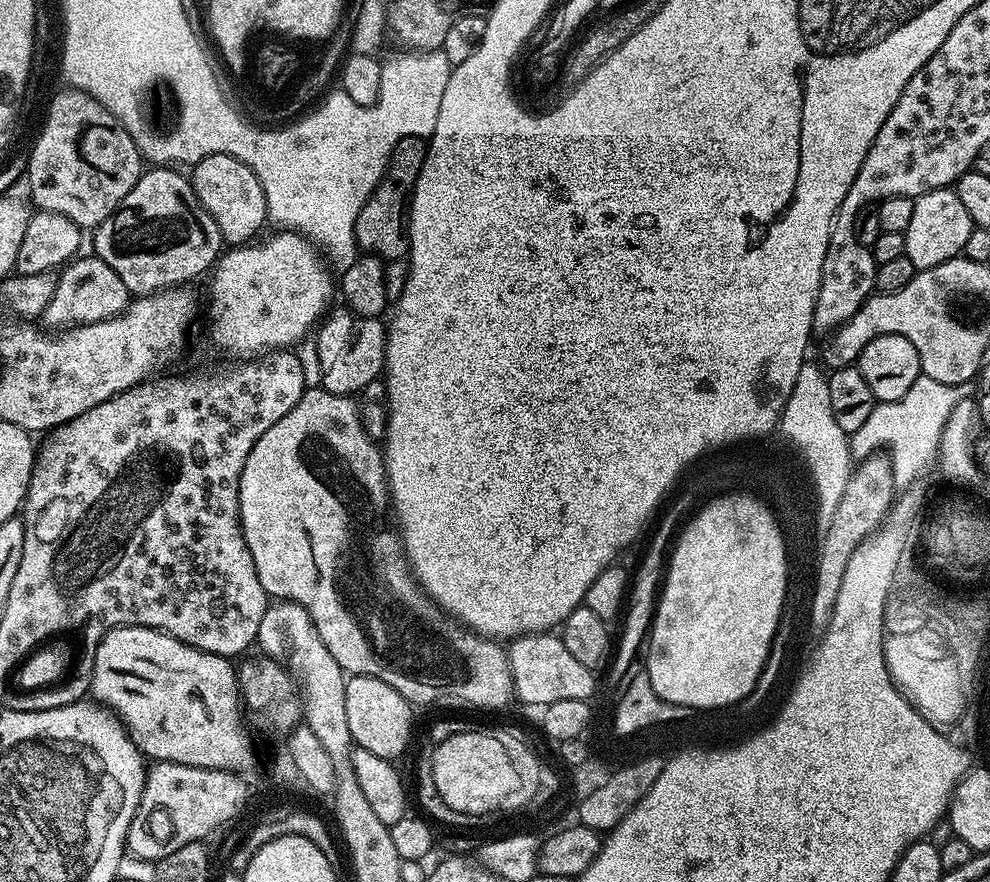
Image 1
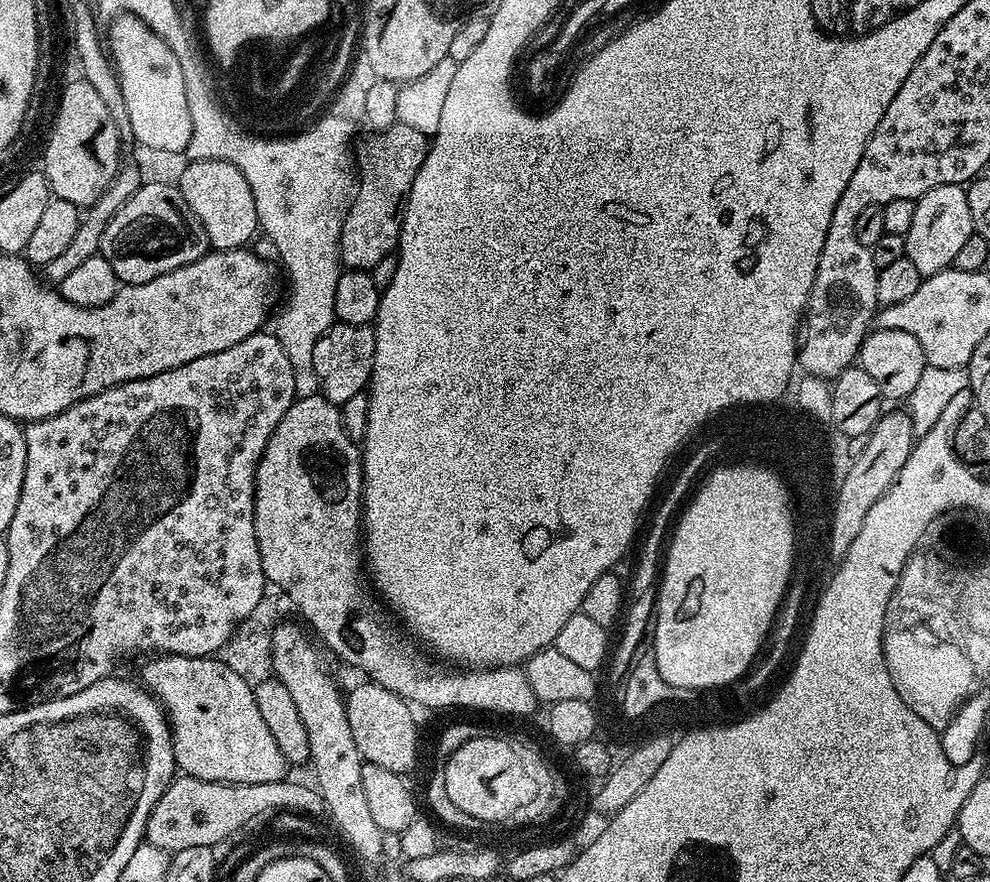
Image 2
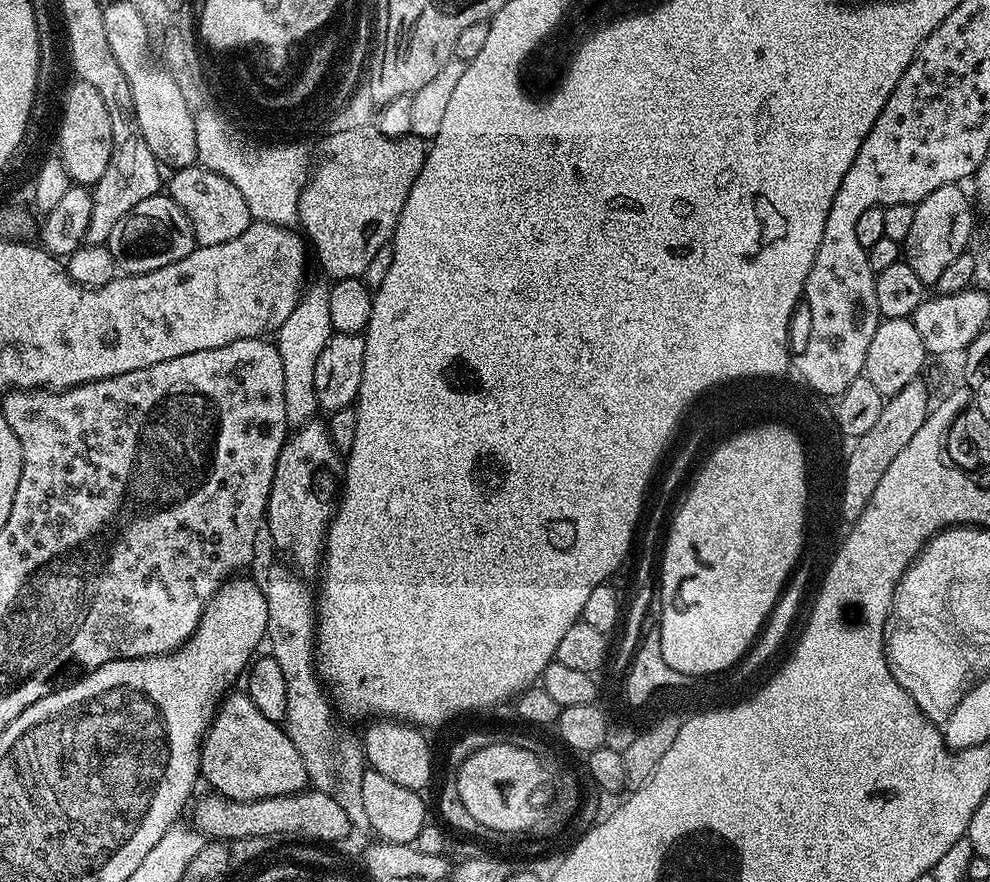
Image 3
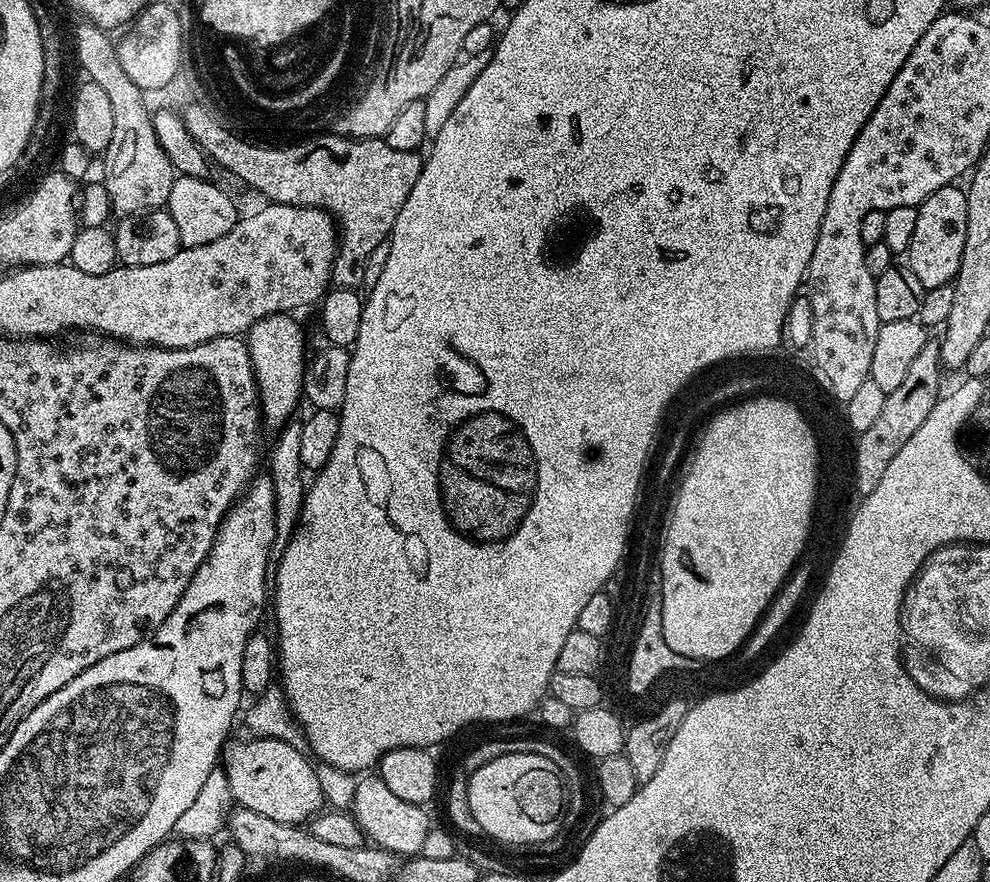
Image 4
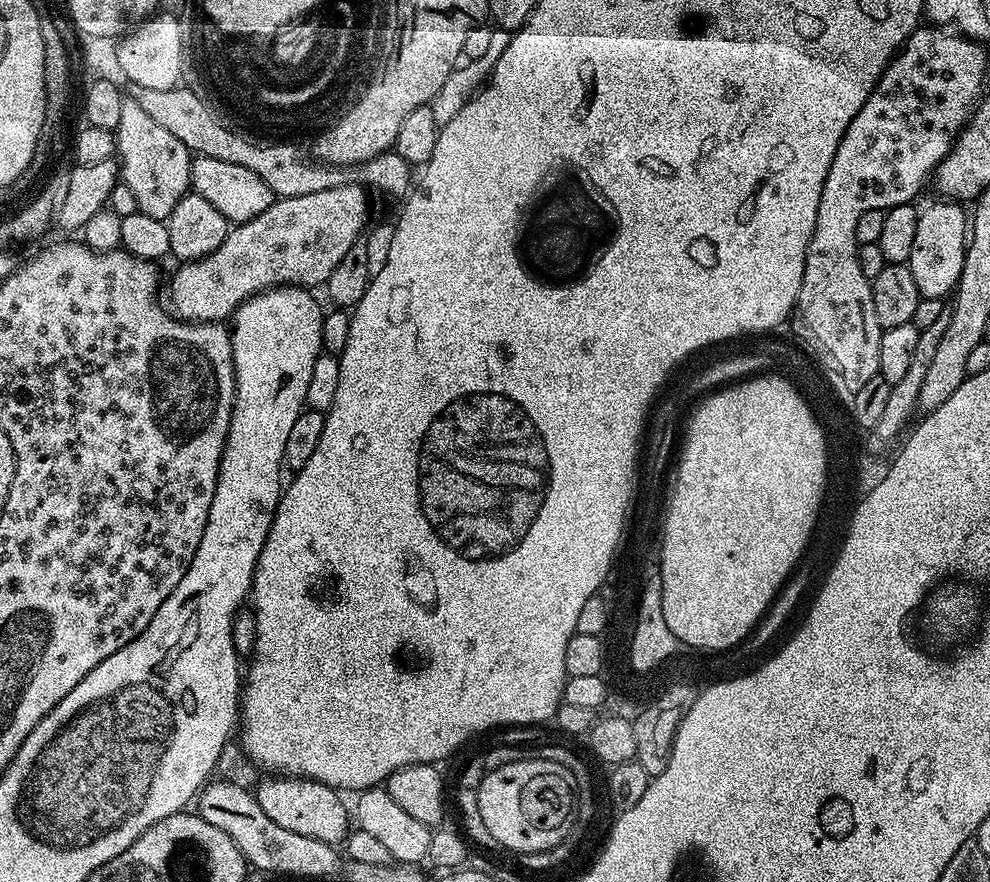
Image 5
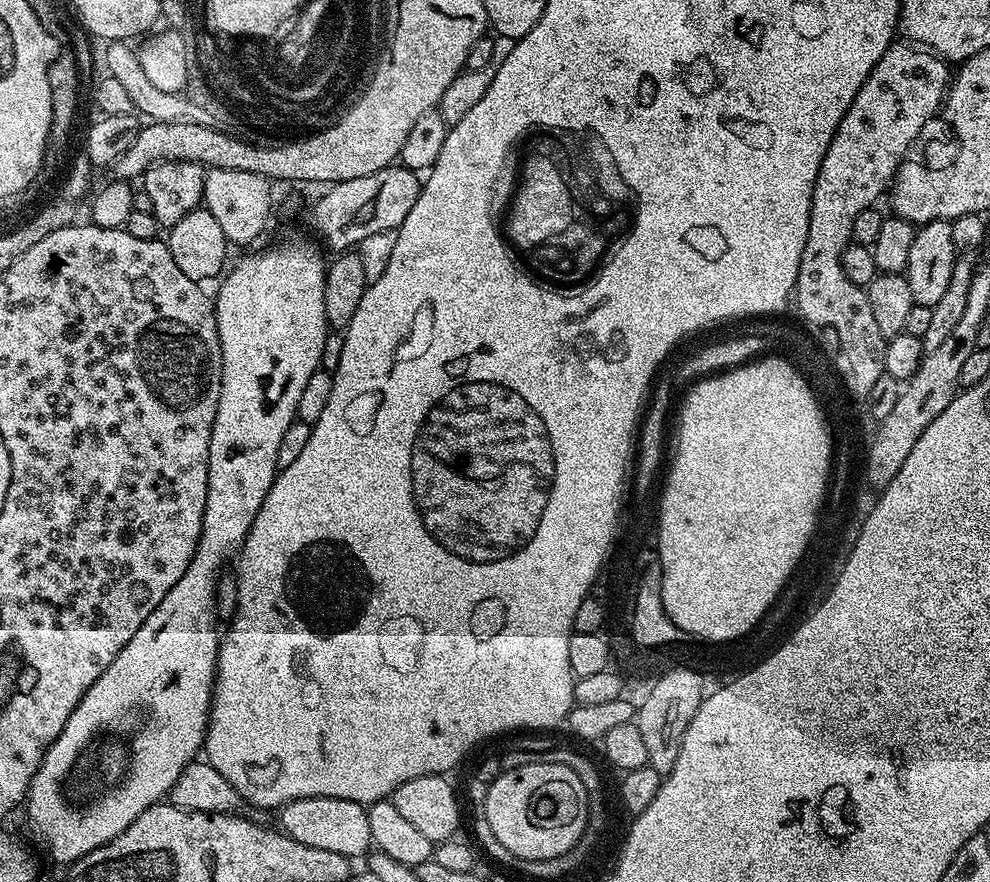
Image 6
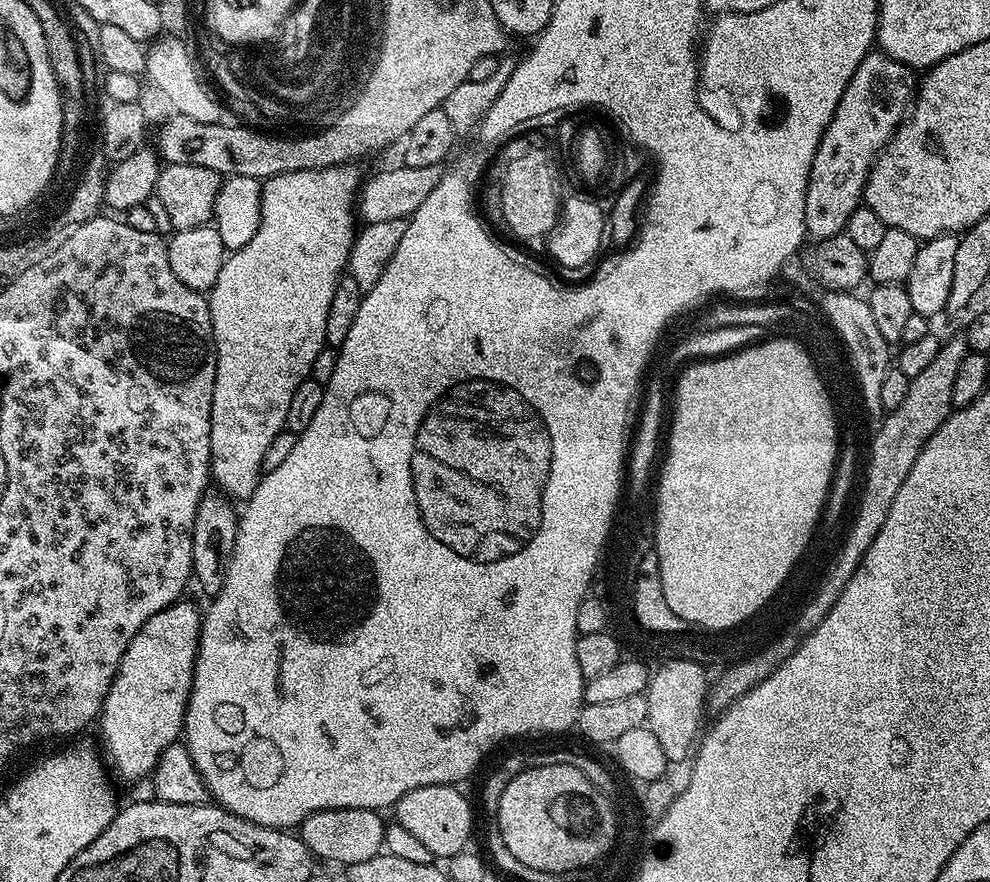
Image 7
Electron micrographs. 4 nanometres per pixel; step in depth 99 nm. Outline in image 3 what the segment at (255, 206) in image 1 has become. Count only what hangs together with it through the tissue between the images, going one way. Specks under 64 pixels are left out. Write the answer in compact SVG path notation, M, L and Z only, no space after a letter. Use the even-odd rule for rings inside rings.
M193 166L177 168L170 176L166 180L167 195L184 211L197 245L218 246L218 242L230 242L230 238L238 238L238 234L245 232L254 223L250 206L246 206L246 198L242 198L238 186L234 186L234 182L226 182L222 174Z

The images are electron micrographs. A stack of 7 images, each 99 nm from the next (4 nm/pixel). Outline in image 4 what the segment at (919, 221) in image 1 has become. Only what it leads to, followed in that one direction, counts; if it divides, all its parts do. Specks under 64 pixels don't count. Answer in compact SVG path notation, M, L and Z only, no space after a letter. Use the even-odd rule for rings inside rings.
M956 184L942 186L919 204L916 213L918 222L914 226L914 238L910 238L906 267L918 277L925 290L953 283L962 262L962 246L966 246L967 191Z

